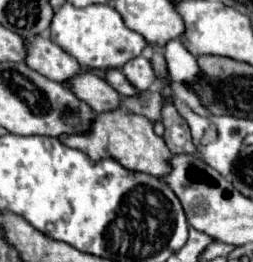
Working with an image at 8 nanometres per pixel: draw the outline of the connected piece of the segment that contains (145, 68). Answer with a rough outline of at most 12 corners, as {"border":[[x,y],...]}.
{"border":[[146,57],[124,65],[124,77],[138,89],[154,87],[156,75]]}

